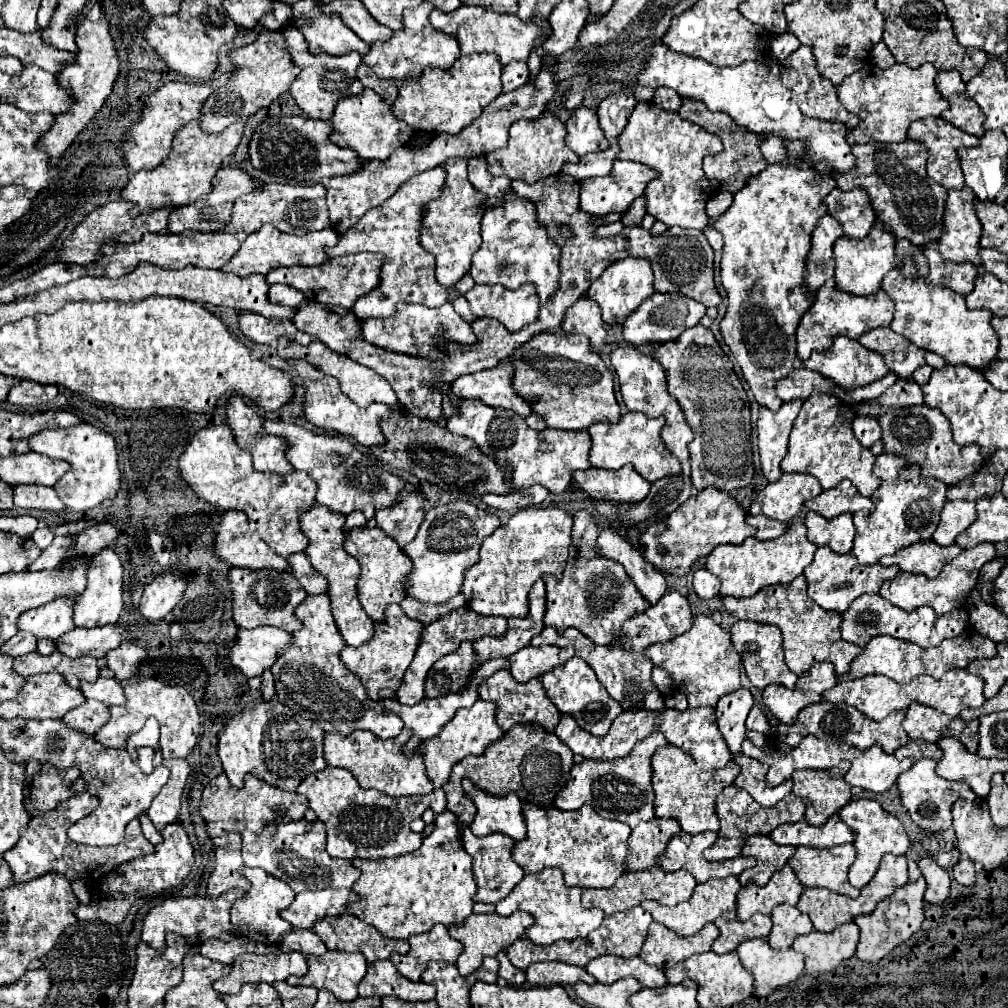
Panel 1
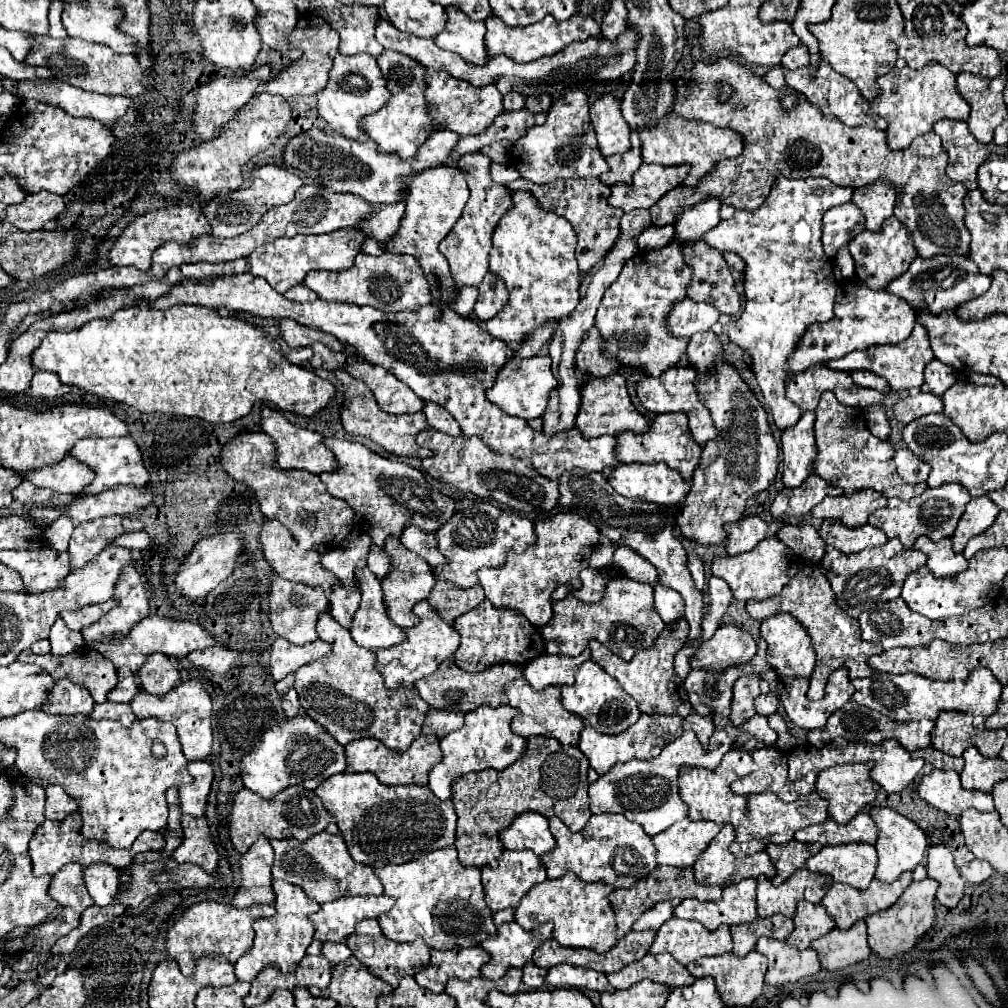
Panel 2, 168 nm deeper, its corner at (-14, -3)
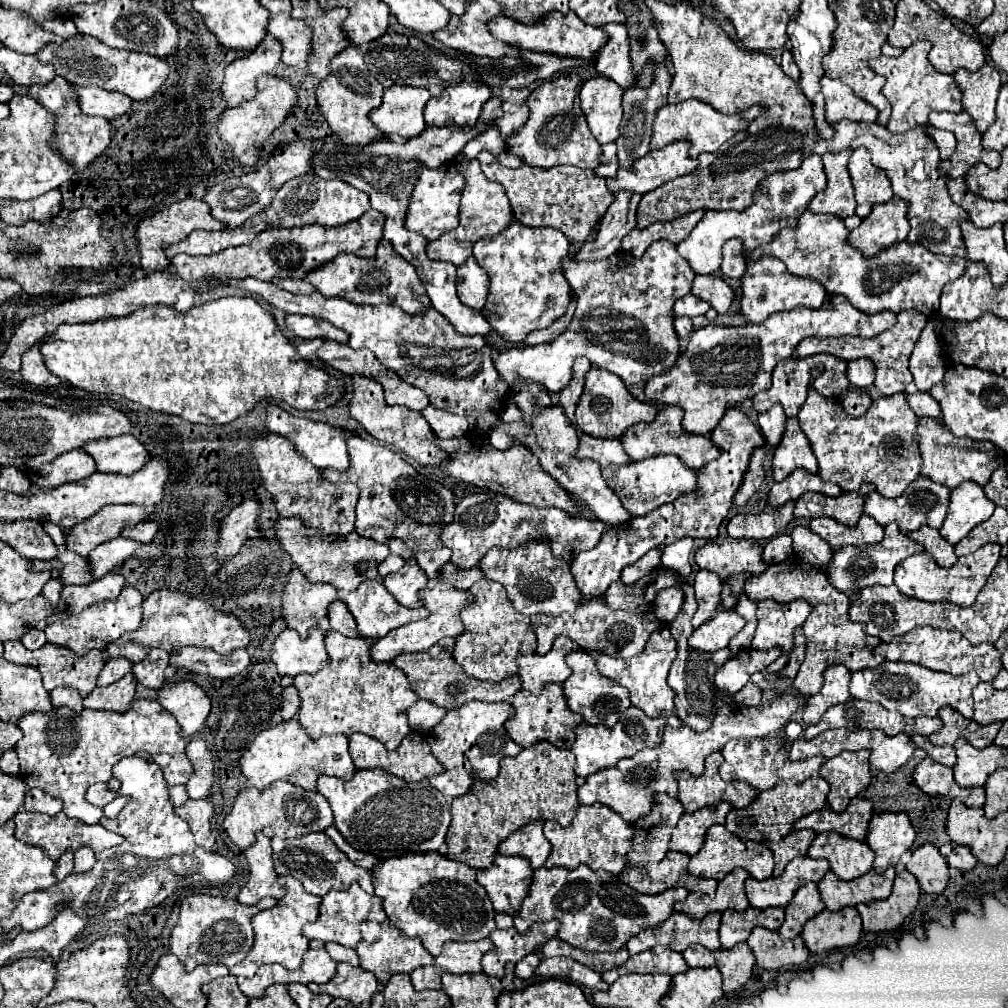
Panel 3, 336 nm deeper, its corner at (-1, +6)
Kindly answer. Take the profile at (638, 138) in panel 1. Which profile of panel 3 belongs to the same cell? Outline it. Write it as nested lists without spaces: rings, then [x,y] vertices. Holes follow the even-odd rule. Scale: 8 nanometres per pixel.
[[[685,100],[677,106],[663,106],[657,110],[657,118],[653,122],[653,134],[651,134],[651,142],[649,148],[651,150],[661,150],[671,142],[677,140],[685,140],[691,144],[689,148],[689,156],[697,158],[701,152],[715,152],[719,150],[729,138],[733,138],[737,132],[745,130],[747,124],[751,122],[751,118],[755,118],[761,112],[761,108],[751,108],[747,110],[743,116],[723,116],[719,112],[715,112],[709,104],[705,102],[697,102],[697,100]]]

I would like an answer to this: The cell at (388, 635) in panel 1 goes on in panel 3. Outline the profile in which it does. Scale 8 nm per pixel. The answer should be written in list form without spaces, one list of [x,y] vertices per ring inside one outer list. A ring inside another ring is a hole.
[[[429,580],[429,588],[423,588],[419,592],[419,600],[423,602],[423,606],[429,610],[429,616],[419,620],[419,622],[411,622],[411,624],[405,624],[393,632],[389,632],[387,636],[379,638],[373,646],[371,646],[371,660],[377,662],[377,664],[383,664],[383,662],[393,662],[399,654],[407,654],[407,652],[425,652],[429,650],[435,642],[443,640],[443,638],[455,638],[457,634],[461,634],[463,630],[463,624],[461,624],[461,618],[459,618],[459,610],[461,606],[465,606],[471,596],[469,592],[459,592],[459,590],[453,590],[451,586],[443,586],[443,582],[435,582],[435,580]]]

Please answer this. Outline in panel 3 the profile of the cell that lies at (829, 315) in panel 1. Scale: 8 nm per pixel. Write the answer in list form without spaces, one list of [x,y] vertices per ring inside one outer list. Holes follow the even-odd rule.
[[[827,294],[825,302],[817,310],[809,308],[795,308],[791,312],[777,312],[771,314],[765,322],[761,324],[745,324],[745,326],[703,326],[697,332],[691,334],[687,350],[677,358],[673,368],[665,370],[659,376],[653,376],[645,384],[645,398],[651,402],[661,402],[661,404],[673,404],[681,406],[685,410],[683,416],[683,428],[691,434],[709,434],[717,422],[721,420],[723,412],[729,406],[737,406],[739,402],[753,398],[755,394],[763,392],[769,388],[771,382],[771,372],[781,362],[783,358],[793,356],[797,344],[805,338],[831,338],[831,336],[859,336],[859,338],[873,338],[885,330],[889,330],[897,322],[897,314],[891,310],[883,310],[877,314],[867,314],[851,306],[851,302],[841,296],[841,294]]]

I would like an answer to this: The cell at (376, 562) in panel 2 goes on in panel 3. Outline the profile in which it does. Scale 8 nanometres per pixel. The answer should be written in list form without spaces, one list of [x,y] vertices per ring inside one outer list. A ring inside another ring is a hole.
[[[277,518],[273,524],[275,540],[281,550],[291,554],[293,566],[305,574],[309,582],[327,582],[333,584],[341,592],[357,590],[357,586],[365,580],[381,580],[377,566],[389,554],[385,544],[379,544],[371,538],[365,538],[357,532],[347,536],[343,534],[311,534],[299,518]]]

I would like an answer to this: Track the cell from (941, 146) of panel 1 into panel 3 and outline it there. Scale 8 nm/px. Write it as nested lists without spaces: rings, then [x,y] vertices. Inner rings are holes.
[[[931,112],[929,126],[943,128],[955,134],[957,148],[955,154],[947,160],[939,162],[939,172],[945,178],[963,176],[973,164],[983,162],[989,168],[997,168],[1001,162],[1001,154],[997,150],[987,150],[981,146],[981,134],[975,130],[973,120],[965,112]]]

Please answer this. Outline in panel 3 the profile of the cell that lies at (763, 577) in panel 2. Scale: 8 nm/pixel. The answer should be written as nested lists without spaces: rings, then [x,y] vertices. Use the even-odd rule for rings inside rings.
[[[749,538],[731,540],[725,544],[705,544],[695,552],[695,562],[699,568],[715,572],[721,580],[739,574],[763,574],[767,564],[761,558],[763,548],[759,542]]]

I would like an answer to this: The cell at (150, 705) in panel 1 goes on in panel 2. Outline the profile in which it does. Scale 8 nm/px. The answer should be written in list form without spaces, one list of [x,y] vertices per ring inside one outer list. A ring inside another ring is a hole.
[[[198,679],[184,681],[182,685],[178,685],[176,689],[172,689],[170,693],[162,697],[150,695],[150,693],[138,693],[130,705],[138,719],[156,717],[160,721],[170,721],[172,725],[176,725],[186,759],[200,759],[210,753],[212,749],[212,699]]]

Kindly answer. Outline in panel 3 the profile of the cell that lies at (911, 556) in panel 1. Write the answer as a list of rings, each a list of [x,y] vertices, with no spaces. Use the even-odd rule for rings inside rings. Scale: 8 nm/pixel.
[[[921,526],[919,530],[909,532],[907,536],[909,536],[911,540],[923,544],[925,552],[929,552],[931,558],[933,558],[939,566],[943,566],[943,568],[953,566],[953,562],[957,560],[955,552],[953,552],[953,546],[951,546],[949,542],[945,542],[945,538],[941,538],[939,530],[935,530],[935,528]]]

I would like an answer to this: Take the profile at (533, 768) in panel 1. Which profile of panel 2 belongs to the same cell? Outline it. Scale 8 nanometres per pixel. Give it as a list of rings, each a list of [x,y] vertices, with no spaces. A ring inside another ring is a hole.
[[[530,737],[528,739],[528,751],[520,761],[514,765],[494,771],[494,769],[484,769],[482,773],[470,773],[466,777],[458,777],[454,781],[454,811],[458,815],[458,831],[456,831],[456,849],[458,849],[458,859],[466,867],[484,867],[486,863],[496,863],[498,855],[502,855],[504,847],[500,841],[500,831],[510,827],[510,823],[526,813],[534,811],[544,815],[546,819],[558,817],[566,827],[576,833],[580,831],[588,819],[590,819],[590,809],[588,809],[588,759],[582,755],[578,747],[564,747],[556,743],[550,737]]]

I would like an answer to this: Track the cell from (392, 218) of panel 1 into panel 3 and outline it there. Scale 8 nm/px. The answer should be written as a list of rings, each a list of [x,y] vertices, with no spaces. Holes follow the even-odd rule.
[[[451,164],[439,166],[435,170],[423,168],[423,172],[413,188],[409,206],[407,206],[405,228],[431,240],[431,238],[439,238],[445,230],[451,230],[453,226],[457,226],[457,222],[459,222],[459,198],[461,198],[463,182],[465,182],[463,176]]]

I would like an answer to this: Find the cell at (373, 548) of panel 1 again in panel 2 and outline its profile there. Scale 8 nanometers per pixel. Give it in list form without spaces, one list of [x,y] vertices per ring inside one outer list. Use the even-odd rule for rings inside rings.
[[[388,539],[384,551],[392,557],[392,571],[382,581],[382,591],[384,591],[388,615],[390,615],[392,623],[398,623],[400,627],[414,627],[414,625],[418,625],[418,617],[412,613],[412,609],[418,601],[426,599],[428,593],[432,591],[432,587],[434,587],[432,585],[432,569],[426,563],[426,559],[408,551],[400,539]]]

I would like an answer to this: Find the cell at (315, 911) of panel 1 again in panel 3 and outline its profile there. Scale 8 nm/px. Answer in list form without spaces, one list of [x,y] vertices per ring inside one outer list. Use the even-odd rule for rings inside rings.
[[[353,882],[353,886],[345,892],[329,890],[323,896],[321,914],[315,922],[309,922],[309,924],[303,926],[303,936],[309,938],[309,940],[339,942],[343,946],[355,948],[355,944],[361,940],[359,922],[363,922],[363,920],[375,920],[375,922],[381,922],[381,924],[389,924],[389,920],[385,918],[385,912],[381,910],[381,900],[375,894],[367,894],[357,882]]]

